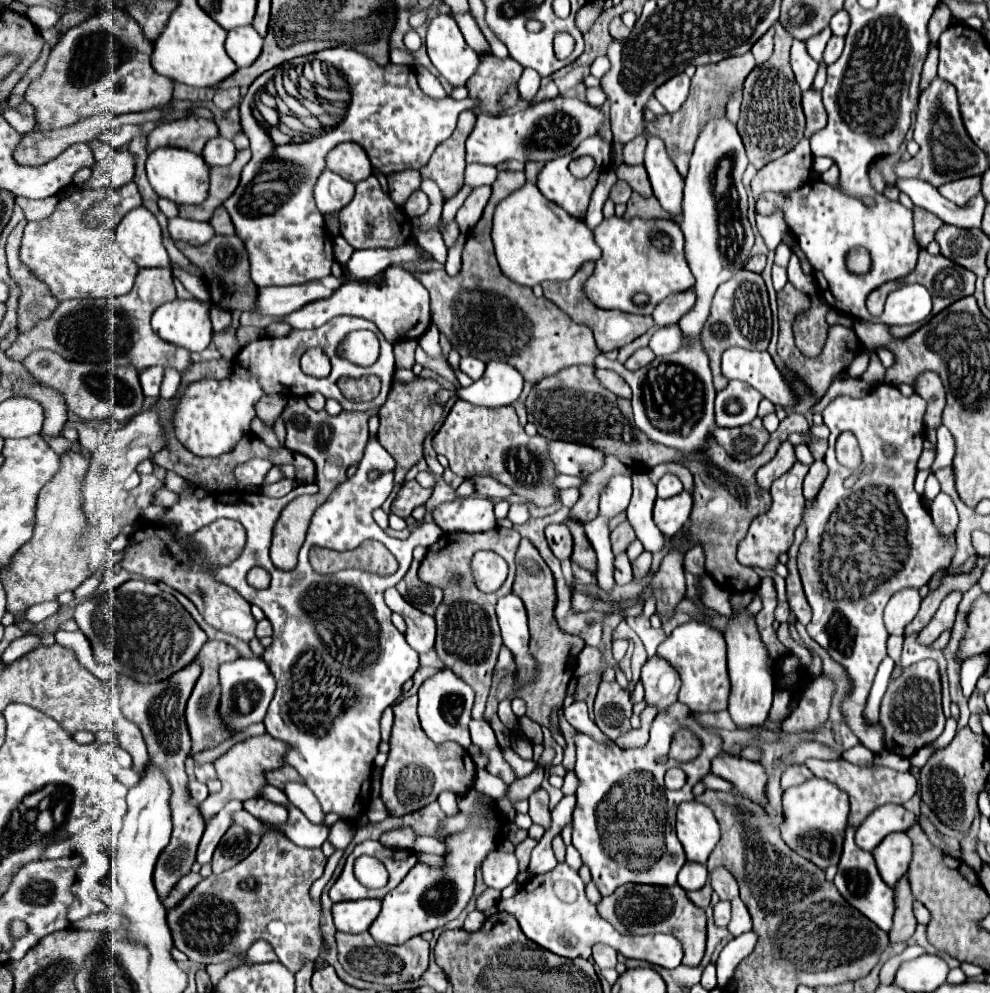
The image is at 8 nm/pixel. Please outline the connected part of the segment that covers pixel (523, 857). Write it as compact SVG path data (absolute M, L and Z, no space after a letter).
M526 838L524 842L520 842L518 846L516 846L516 858L518 858L518 862L520 862L520 870L526 870L528 868L528 862L530 862L530 852L532 852L532 848L536 846L538 842L534 840L534 838Z

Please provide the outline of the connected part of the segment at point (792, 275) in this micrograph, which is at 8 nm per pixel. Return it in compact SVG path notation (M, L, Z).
M792 254L790 264L788 264L786 270L788 270L788 282L790 282L794 288L806 292L808 296L812 296L812 294L818 292L818 286L816 286L814 276L808 276L808 274L802 272L802 266L800 266L800 260L798 260L796 254Z

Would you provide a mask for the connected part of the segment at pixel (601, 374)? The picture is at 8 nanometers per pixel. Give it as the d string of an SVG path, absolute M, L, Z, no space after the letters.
M596 370L594 374L600 380L600 384L604 388L608 388L610 392L614 392L616 396L622 396L622 398L630 398L632 396L626 380L622 376L618 376L616 372L612 372L612 370Z

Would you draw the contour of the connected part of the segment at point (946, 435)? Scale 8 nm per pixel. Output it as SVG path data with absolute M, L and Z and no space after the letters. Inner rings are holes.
M946 426L938 428L938 442L936 442L936 460L932 464L932 474L940 468L952 466L954 460L954 452L956 452L956 444L954 444L954 436L950 434L950 430Z

